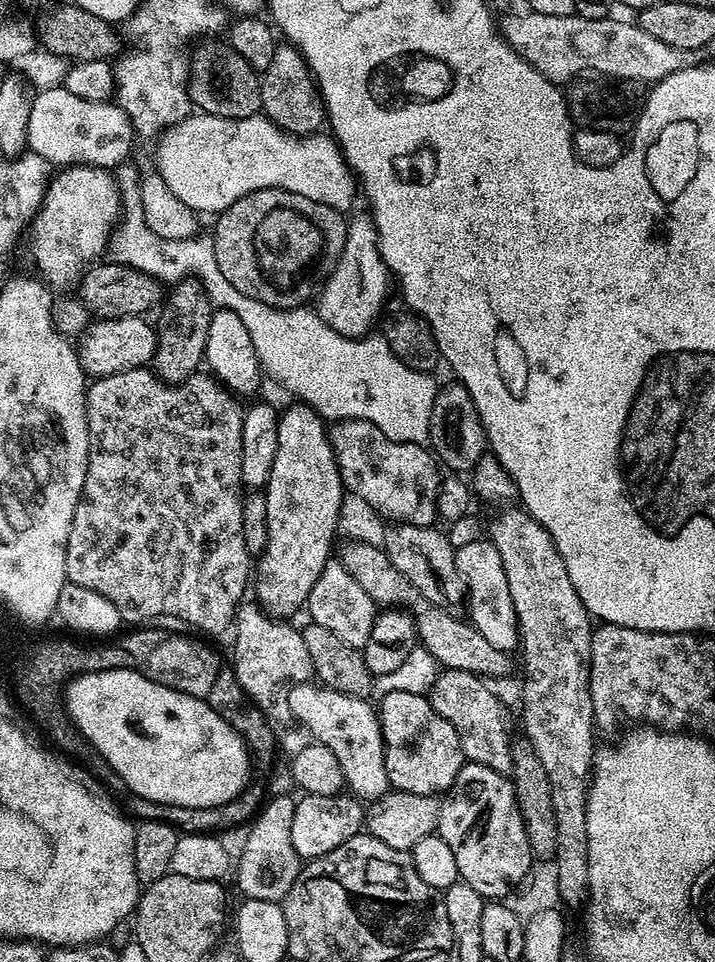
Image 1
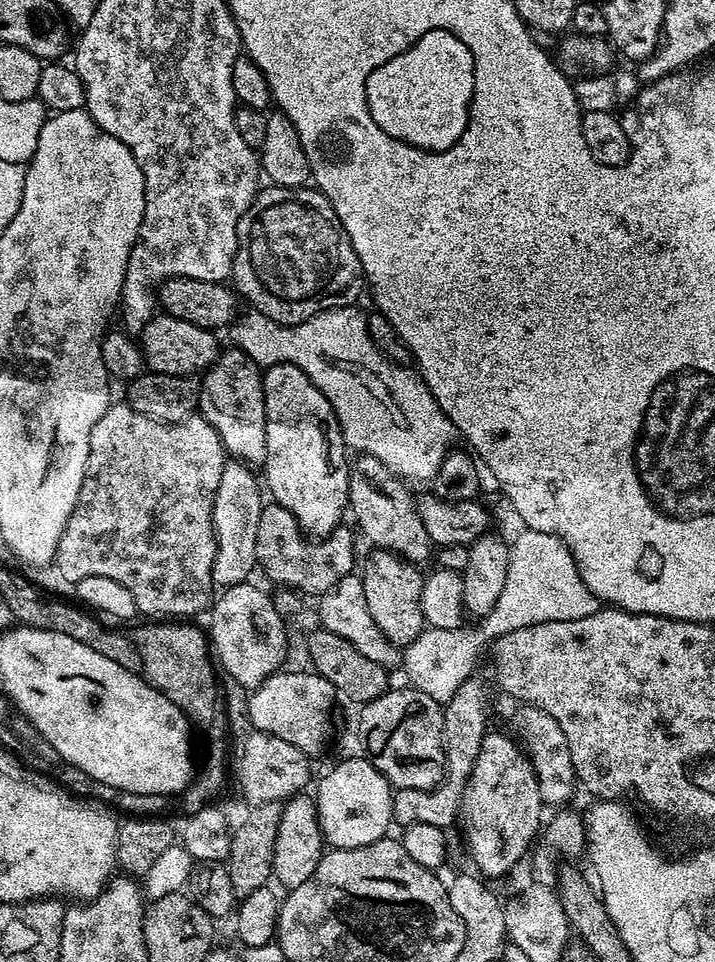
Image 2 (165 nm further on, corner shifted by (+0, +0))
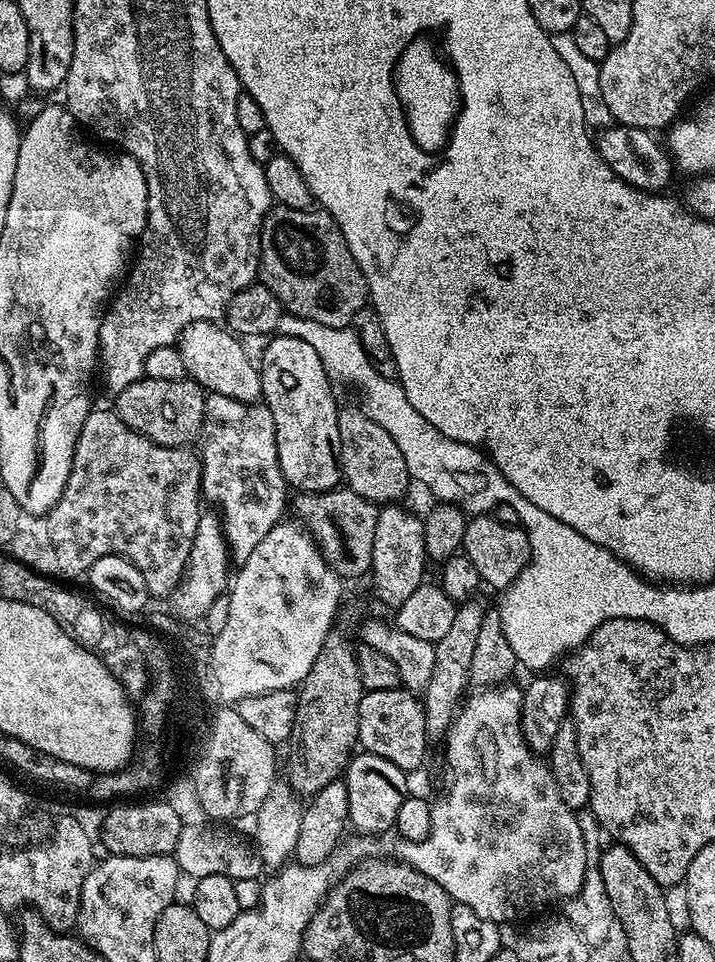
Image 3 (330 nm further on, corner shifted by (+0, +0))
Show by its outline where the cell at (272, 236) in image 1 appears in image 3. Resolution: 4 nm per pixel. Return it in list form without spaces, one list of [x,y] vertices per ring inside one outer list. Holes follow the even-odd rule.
[[[272,207],[264,217],[258,251],[259,279],[276,295],[287,315],[322,322],[322,326],[346,328],[369,303],[366,278],[354,262],[340,227],[323,210]]]

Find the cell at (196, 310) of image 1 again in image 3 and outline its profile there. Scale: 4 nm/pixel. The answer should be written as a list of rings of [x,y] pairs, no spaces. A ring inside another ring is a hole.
[[[141,378],[115,393],[114,411],[130,430],[167,448],[183,448],[199,437],[204,426],[205,391],[191,378],[162,381]]]

